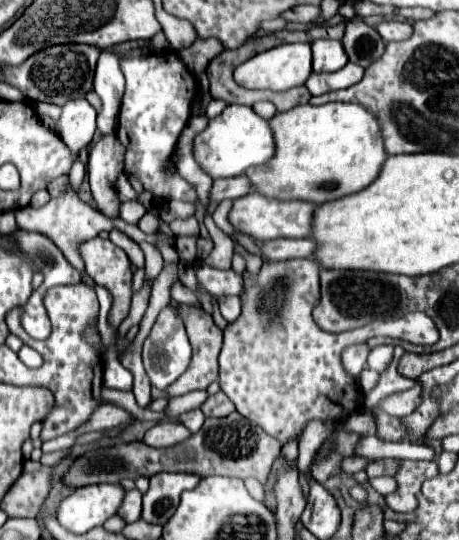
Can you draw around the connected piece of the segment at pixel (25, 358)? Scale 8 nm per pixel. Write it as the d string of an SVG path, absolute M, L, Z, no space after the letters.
M23 345L23 347L19 349L19 359L21 359L27 367L39 367L39 365L43 363L41 355L39 355L35 349L27 347L27 345Z

